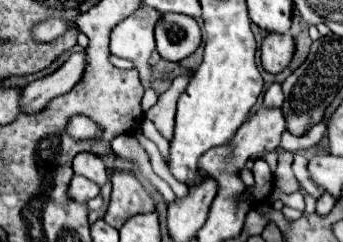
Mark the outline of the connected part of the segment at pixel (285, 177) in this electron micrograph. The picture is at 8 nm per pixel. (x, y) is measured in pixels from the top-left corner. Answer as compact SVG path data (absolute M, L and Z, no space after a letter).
M281 152L277 174L275 174L275 186L279 186L287 194L299 190L299 182L295 178L293 170L291 170L291 164L293 164L293 154L291 152Z

